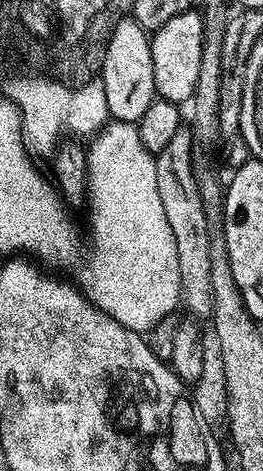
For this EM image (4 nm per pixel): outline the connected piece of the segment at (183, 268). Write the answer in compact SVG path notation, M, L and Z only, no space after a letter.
M182 128L174 132L170 144L162 148L162 152L155 155L156 171L158 172L158 200L162 200L162 212L166 212L166 221L170 223L170 232L174 232L174 248L178 248L178 276L180 277L180 297L183 305L188 305L192 314L211 315L212 285L210 284L210 236L208 235L208 221L202 204L202 196L198 192L198 184L194 180L192 171L193 138L191 129Z

